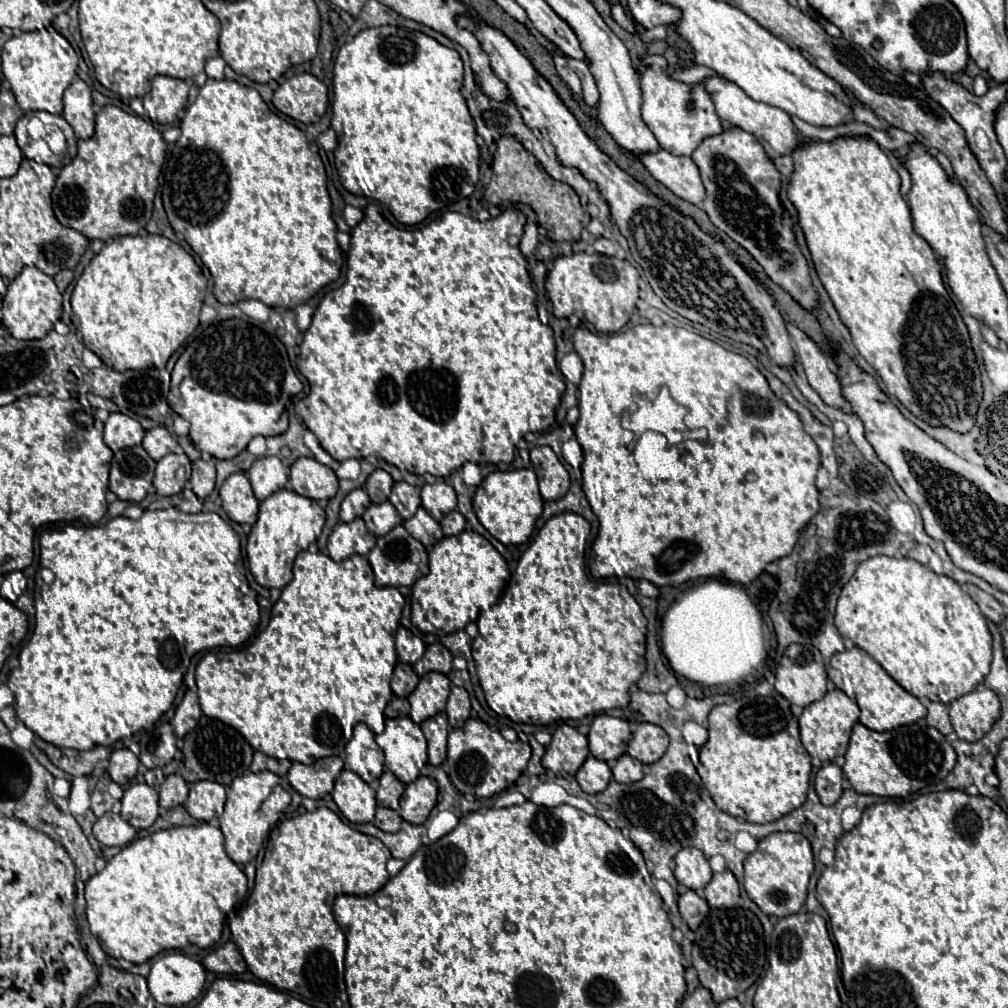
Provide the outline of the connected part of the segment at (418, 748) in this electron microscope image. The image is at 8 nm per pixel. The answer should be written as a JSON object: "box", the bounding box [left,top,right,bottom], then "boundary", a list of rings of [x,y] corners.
{"box":[375,717,427,783],"boundary":[[[397,717],[385,721],[385,731],[375,737],[377,745],[383,749],[385,768],[391,771],[401,783],[413,783],[421,775],[421,767],[427,765],[427,741],[421,729],[409,717]]]}

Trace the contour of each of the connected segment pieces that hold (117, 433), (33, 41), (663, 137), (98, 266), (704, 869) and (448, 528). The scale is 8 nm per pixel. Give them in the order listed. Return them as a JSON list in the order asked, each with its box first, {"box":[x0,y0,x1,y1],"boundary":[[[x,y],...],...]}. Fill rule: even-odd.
[{"box":[105,411,145,451],"boundary":[[[119,411],[109,415],[105,443],[113,451],[121,451],[121,449],[127,449],[127,447],[141,445],[143,435],[145,435],[145,431],[135,419],[131,419],[131,417],[127,417],[127,415],[119,413]]]},{"box":[1,29,78,115],"boundary":[[[43,29],[11,37],[1,53],[1,71],[25,113],[47,111],[59,115],[63,111],[63,91],[71,85],[77,73],[78,60],[75,49],[63,35]]]},{"box":[641,55,723,157],"boundary":[[[647,55],[643,61],[647,65],[647,71],[641,77],[643,121],[665,151],[669,151],[673,155],[691,157],[703,139],[719,135],[723,131],[721,119],[717,117],[717,111],[715,111],[715,105],[703,85],[685,85],[685,83],[669,79],[665,73],[665,69],[667,69],[665,57]]]},{"box":[71,235,207,371],"boundary":[[[163,235],[147,237],[115,237],[103,245],[91,263],[85,267],[83,275],[75,283],[71,305],[79,319],[79,335],[85,347],[101,357],[115,371],[129,369],[163,369],[169,357],[185,343],[185,339],[199,325],[199,309],[203,305],[207,291],[207,279],[195,259],[177,243]]]},{"box":[675,847,713,895],"boundary":[[[687,847],[675,855],[675,879],[681,885],[701,895],[705,885],[711,881],[711,877],[713,877],[713,871],[699,849]]]},{"box":[441,511,465,537],"boundary":[[[453,511],[453,513],[447,513],[441,521],[441,527],[443,527],[443,533],[447,537],[453,537],[453,535],[459,535],[463,529],[465,529],[465,517],[459,513],[459,511]]]}]

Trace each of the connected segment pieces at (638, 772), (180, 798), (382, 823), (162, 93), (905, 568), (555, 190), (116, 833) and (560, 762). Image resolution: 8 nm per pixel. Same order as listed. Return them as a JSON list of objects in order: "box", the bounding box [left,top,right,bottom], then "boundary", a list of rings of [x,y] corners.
[{"box":[613,755,643,783],"boundary":[[[621,755],[613,767],[613,777],[617,783],[639,781],[643,777],[643,763],[629,755]]]},{"box":[159,775,189,809],"boundary":[[[167,775],[163,785],[159,787],[159,805],[165,809],[173,809],[183,805],[189,795],[189,785],[181,775]]]},{"box":[373,807,403,833],"boundary":[[[377,807],[375,819],[373,819],[375,827],[379,827],[381,831],[387,831],[387,833],[397,833],[401,829],[401,823],[403,823],[403,819],[399,817],[397,811],[387,809],[387,807]]]},{"box":[143,77,189,125],"boundary":[[[155,77],[151,91],[143,97],[147,116],[161,125],[171,125],[177,121],[179,111],[187,105],[189,83],[173,77]]]},{"box":[835,555,993,705],"boundary":[[[877,555],[863,561],[841,591],[835,625],[843,637],[867,651],[905,691],[915,697],[927,697],[949,705],[957,697],[975,691],[989,673],[993,639],[987,619],[977,609],[977,603],[953,579],[935,575],[925,565],[907,557],[895,559]]]},{"box":[484,135,590,241],"boundary":[[[510,135],[502,136],[497,141],[497,151],[491,164],[493,175],[485,189],[484,199],[490,205],[501,205],[507,201],[521,201],[535,209],[539,225],[545,227],[551,241],[575,241],[590,222],[579,196],[569,185],[549,177],[537,159]]]},{"box":[93,813,135,847],"boundary":[[[105,813],[103,817],[97,819],[93,825],[93,835],[97,837],[99,843],[107,847],[123,847],[135,837],[135,829],[123,821],[117,813]]]},{"box":[543,725,589,777],"boundary":[[[559,725],[553,733],[553,741],[543,755],[543,767],[551,769],[559,777],[573,777],[589,755],[587,737],[569,725]]]}]

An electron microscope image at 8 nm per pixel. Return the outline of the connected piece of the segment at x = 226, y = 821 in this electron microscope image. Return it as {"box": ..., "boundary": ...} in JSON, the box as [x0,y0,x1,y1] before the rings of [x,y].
{"box":[221,771,301,865],"boundary":[[[261,771],[261,773],[243,773],[241,777],[235,777],[229,793],[227,793],[227,803],[225,803],[225,813],[221,815],[221,831],[225,835],[225,851],[231,861],[237,865],[245,865],[251,859],[257,857],[259,849],[269,837],[271,827],[281,821],[281,817],[287,811],[297,811],[301,805],[301,795],[289,785],[287,779],[271,773],[271,771]]]}

